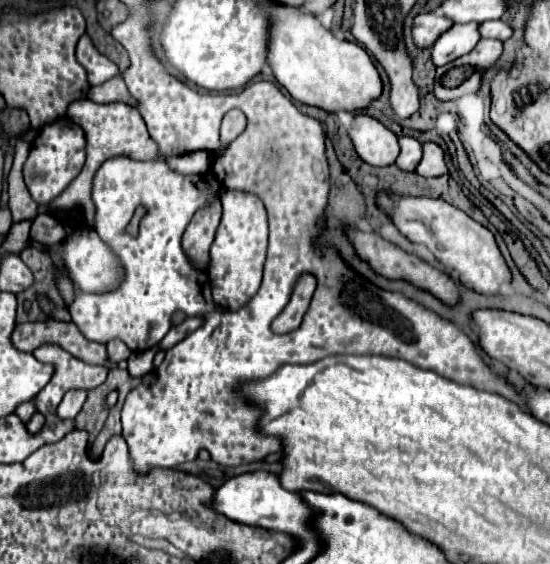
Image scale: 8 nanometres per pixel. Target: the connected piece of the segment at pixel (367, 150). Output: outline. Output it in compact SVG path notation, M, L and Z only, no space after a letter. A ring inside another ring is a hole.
M356 114L356 126L348 134L358 156L372 166L390 166L400 154L398 136L372 116Z

